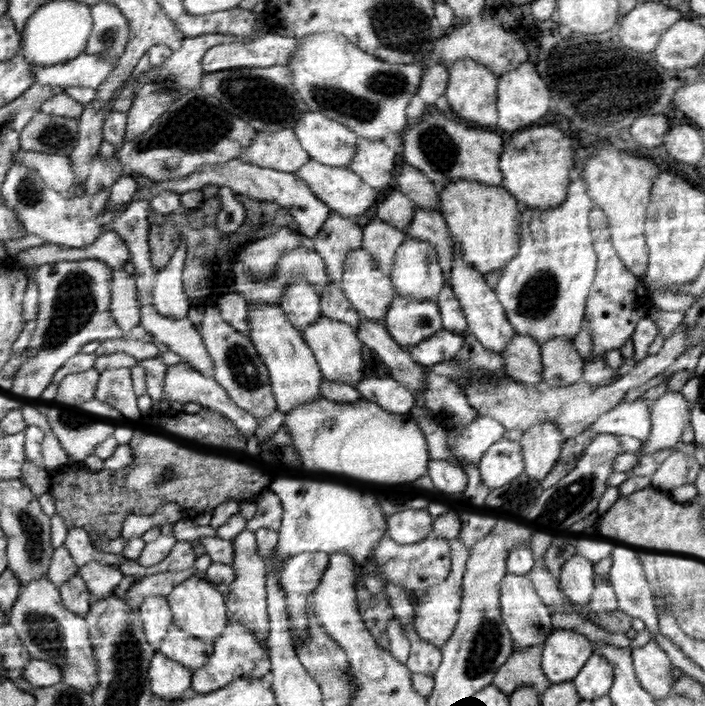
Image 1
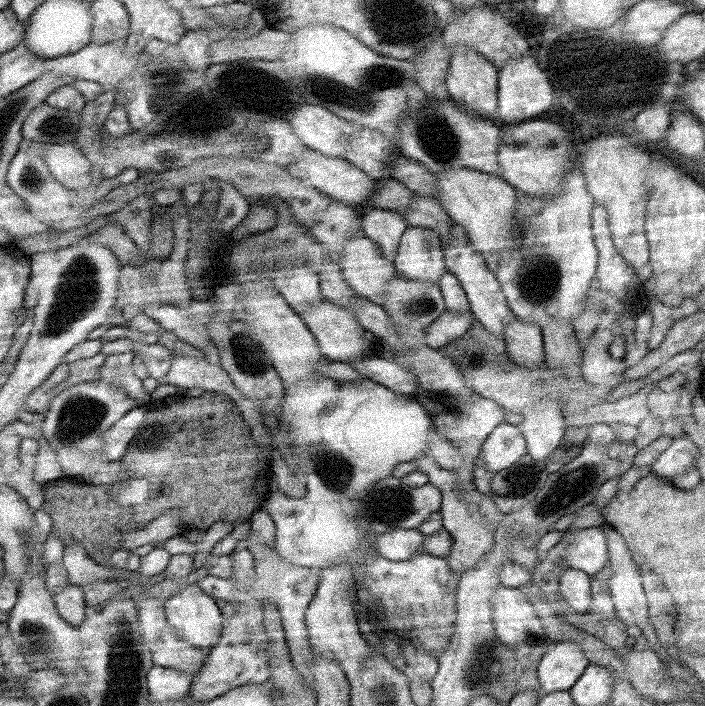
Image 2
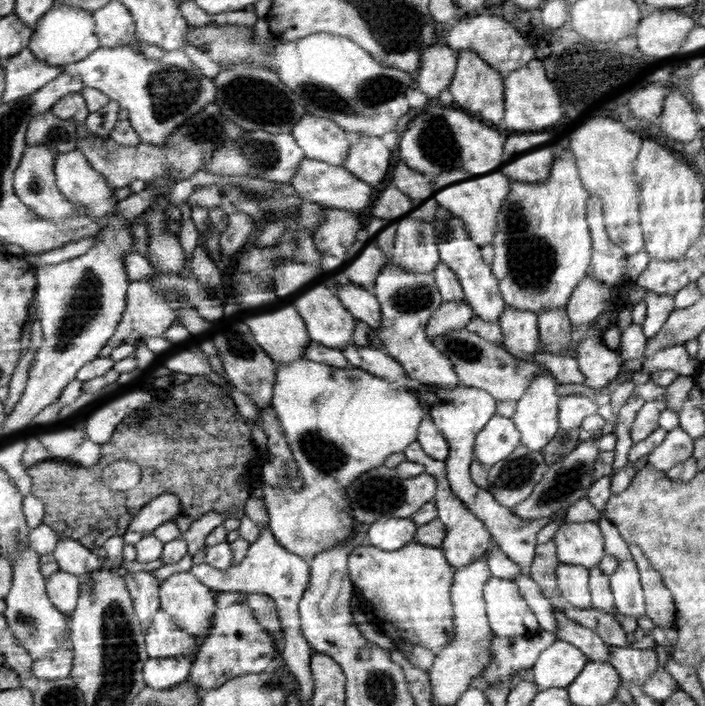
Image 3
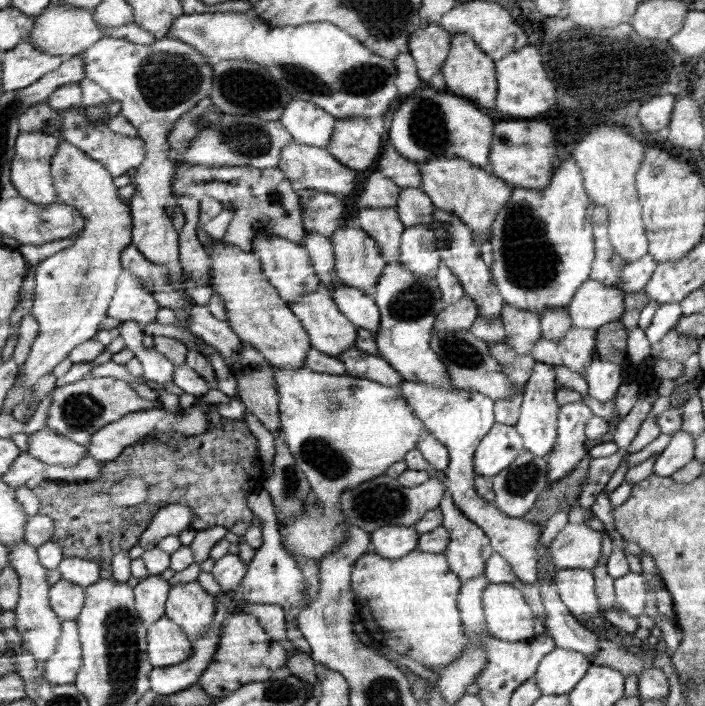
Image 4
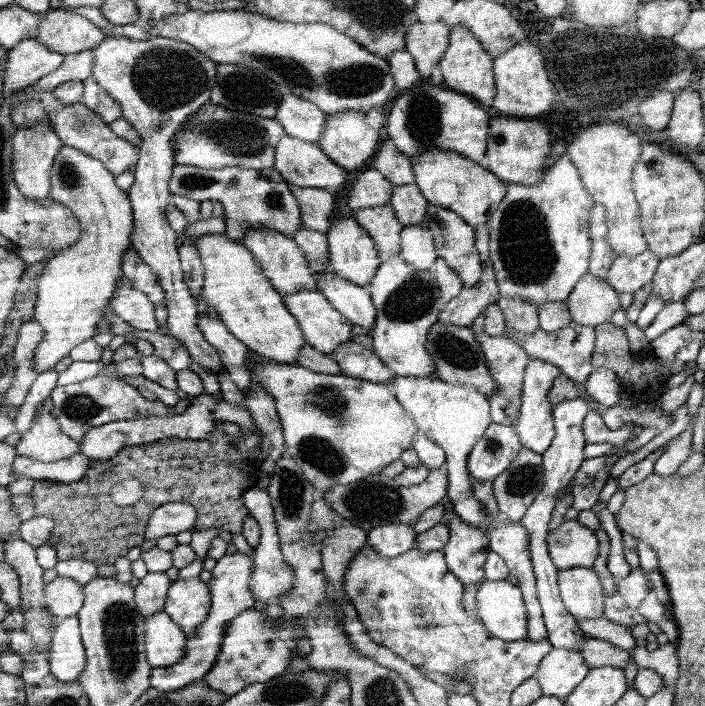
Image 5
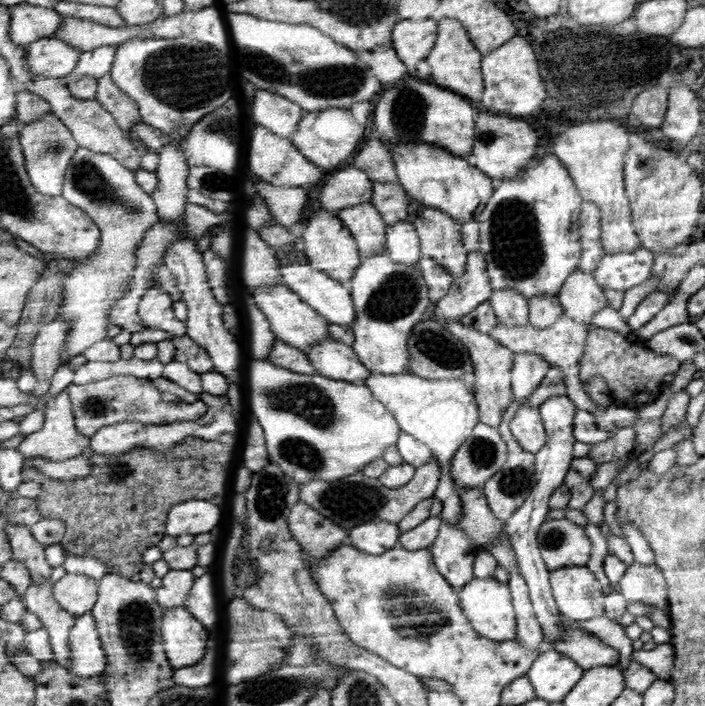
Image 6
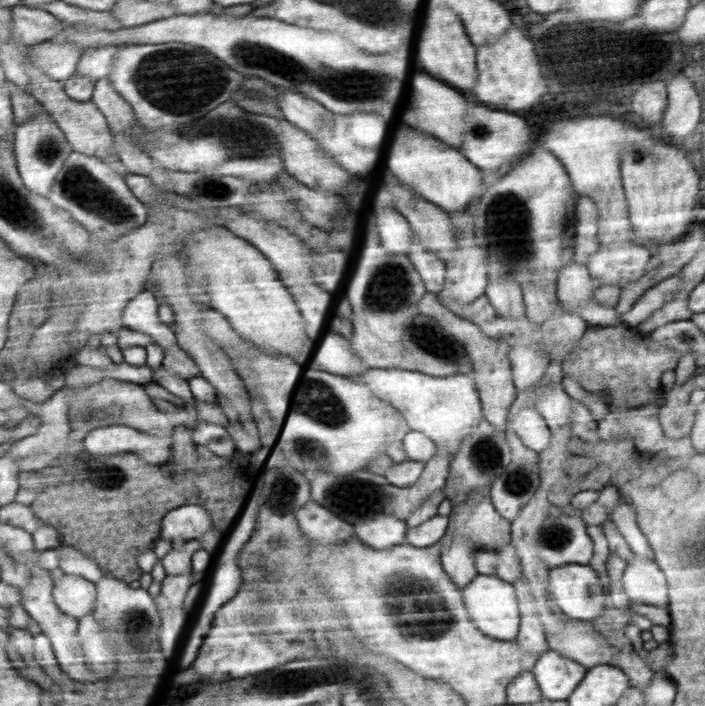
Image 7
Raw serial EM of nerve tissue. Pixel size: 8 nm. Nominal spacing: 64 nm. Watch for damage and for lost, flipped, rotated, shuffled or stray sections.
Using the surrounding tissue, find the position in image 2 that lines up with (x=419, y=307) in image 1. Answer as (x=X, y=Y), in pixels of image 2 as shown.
(x=423, y=292)

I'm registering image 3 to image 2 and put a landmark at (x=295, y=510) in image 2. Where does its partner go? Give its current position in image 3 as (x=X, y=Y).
(x=289, y=499)

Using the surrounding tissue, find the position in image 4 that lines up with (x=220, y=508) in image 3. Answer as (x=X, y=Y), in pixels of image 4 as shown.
(x=227, y=520)

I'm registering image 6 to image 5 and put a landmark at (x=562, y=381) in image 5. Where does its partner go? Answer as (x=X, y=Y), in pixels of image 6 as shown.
(x=554, y=381)

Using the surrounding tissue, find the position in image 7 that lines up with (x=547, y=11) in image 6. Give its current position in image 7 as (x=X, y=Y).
(x=545, y=7)

